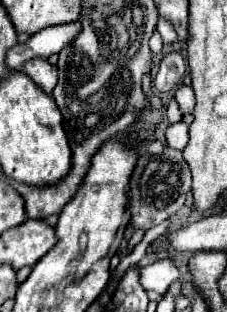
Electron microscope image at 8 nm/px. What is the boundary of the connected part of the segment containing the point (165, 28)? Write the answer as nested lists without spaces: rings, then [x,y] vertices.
[[[159,18],[157,30],[159,30],[159,34],[163,36],[163,42],[165,42],[165,44],[169,44],[169,42],[173,42],[173,40],[177,38],[177,34],[175,34],[175,28],[173,28],[173,24],[169,24],[169,22],[165,20],[165,18]]]

